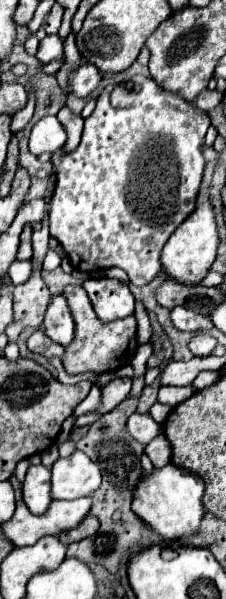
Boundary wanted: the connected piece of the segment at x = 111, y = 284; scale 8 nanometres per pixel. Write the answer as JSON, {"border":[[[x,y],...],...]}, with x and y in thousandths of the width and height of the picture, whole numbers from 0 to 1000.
{"border":[[[412,462],[376,469],[376,486],[403,499],[403,509],[429,529],[465,539],[562,529],[597,519],[597,499],[562,476],[535,476],[509,466]]]}

